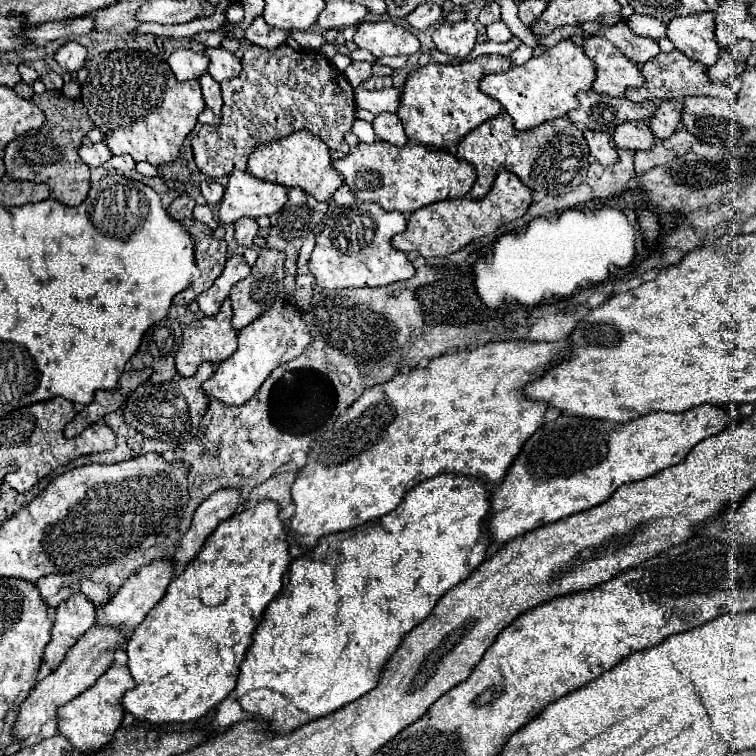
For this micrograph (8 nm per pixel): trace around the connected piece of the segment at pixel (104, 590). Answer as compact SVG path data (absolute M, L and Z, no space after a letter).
M82 580L80 590L82 590L96 606L102 604L102 602L108 598L108 586L98 584L98 582L92 582L92 580Z

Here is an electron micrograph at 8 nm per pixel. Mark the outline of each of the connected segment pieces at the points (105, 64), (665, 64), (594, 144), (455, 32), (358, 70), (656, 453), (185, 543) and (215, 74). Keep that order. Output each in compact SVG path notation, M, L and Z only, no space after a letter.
M90 32L90 34L86 34L86 36L80 36L78 42L84 44L84 46L88 48L88 54L90 54L90 58L88 58L88 78L86 78L86 82L82 84L82 102L84 102L86 110L88 110L88 114L92 116L94 124L106 134L106 144L110 146L112 154L130 154L136 162L142 162L142 160L144 160L144 162L150 162L150 164L154 164L154 166L162 166L162 164L174 162L174 160L178 158L178 152L180 152L180 148L182 148L184 138L194 130L194 126L196 126L196 122L198 122L196 118L198 118L198 114L204 110L204 100L202 100L202 90L200 90L198 80L192 80L192 82L176 82L176 78L174 78L174 74L172 74L172 70L170 70L170 66L168 66L168 62L166 62L168 56L172 54L172 50L174 50L176 46L182 46L180 40L174 42L174 38L156 36L156 34L132 36L132 34L116 34L116 32Z
M674 50L670 54L662 52L660 56L648 60L642 66L642 74L644 74L644 80L646 80L644 86L642 88L628 88L628 92L626 92L626 98L632 100L632 102L672 100L672 98L684 100L688 96L712 96L712 98L722 98L722 100L734 98L734 92L732 92L732 88L728 84L724 84L724 82L718 82L718 84L710 82L704 64L700 64L696 60L690 60L688 56L684 56L678 50Z
M584 130L584 136L590 146L590 154L592 154L592 158L596 158L596 162L600 162L604 166L612 166L618 162L616 146L608 132L586 132Z
M462 20L454 24L440 24L432 32L436 48L454 58L466 58L476 46L476 28L472 20Z
M352 62L352 64L344 70L344 76L346 76L348 82L356 88L356 86L360 86L366 78L372 76L372 64L370 64L370 62Z
M702 404L690 408L682 414L670 412L652 412L628 422L610 422L610 420L594 420L562 414L552 422L546 422L522 448L514 464L510 466L502 484L494 486L492 494L492 520L488 524L490 536L494 542L508 542L520 534L526 534L534 528L540 528L548 522L556 522L568 518L572 514L584 512L592 506L606 502L614 490L626 482L638 482L648 478L668 466L680 464L686 454L704 438L722 432L724 428L736 424L740 420L740 412L734 406L712 406Z
M224 488L206 498L192 520L190 530L182 536L180 546L174 552L174 564L186 566L204 546L206 538L216 530L216 526L228 520L242 506L242 496L238 488Z
M208 48L204 54L210 58L208 74L216 82L224 82L240 74L240 60L234 56L234 52L228 52L224 48Z

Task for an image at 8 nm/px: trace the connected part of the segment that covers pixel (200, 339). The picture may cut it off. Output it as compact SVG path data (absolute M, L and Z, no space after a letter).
M226 298L222 304L222 310L216 316L200 318L200 320L194 320L190 326L186 326L182 346L176 352L176 368L180 376L192 376L202 362L220 364L226 358L230 358L236 348L238 348L238 332L232 328L232 308L230 308L230 300Z

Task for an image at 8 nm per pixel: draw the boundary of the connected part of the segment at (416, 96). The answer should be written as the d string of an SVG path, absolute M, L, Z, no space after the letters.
M488 54L458 64L428 64L414 68L402 88L402 102L398 108L398 116L404 124L408 140L454 152L462 136L500 114L500 102L484 94L478 86L482 76L490 72L506 72L510 66L512 62L508 56Z

